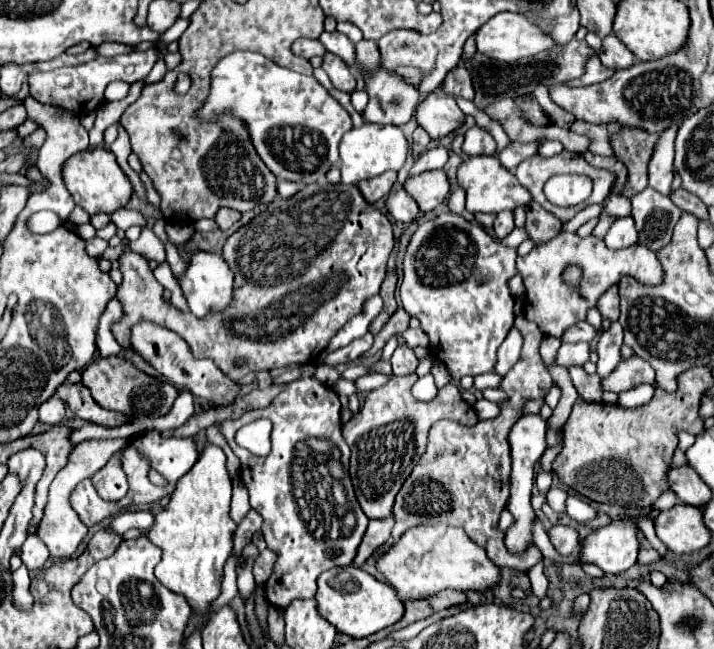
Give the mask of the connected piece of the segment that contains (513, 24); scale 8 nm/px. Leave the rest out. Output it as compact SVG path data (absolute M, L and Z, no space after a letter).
M501 12L477 30L475 46L477 46L477 52L481 52L483 56L487 56L491 60L511 62L511 60L521 60L521 58L533 56L541 50L547 50L553 46L553 42L549 42L549 38L545 38L545 34L537 26L533 26L525 16Z

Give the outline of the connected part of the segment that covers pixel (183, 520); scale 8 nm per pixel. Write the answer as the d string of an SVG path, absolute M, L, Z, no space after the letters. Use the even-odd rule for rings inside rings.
M207 446L197 464L177 482L167 508L155 516L155 526L147 538L163 550L163 560L155 568L157 580L187 598L193 612L201 616L211 614L213 600L221 594L223 566L231 554L231 536L237 524L229 518L231 478L225 468L225 454L221 448Z

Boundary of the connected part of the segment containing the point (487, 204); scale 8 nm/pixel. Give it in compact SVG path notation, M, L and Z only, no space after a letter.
M473 156L469 160L463 160L457 170L457 182L467 192L467 210L469 212L501 212L501 210L513 210L517 206L527 206L531 196L527 190L517 182L517 178L501 166L501 162L495 156Z

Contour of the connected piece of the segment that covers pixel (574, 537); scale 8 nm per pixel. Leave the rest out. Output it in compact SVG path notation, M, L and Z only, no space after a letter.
M553 526L549 532L549 540L561 556L577 554L579 550L579 534L571 526Z

